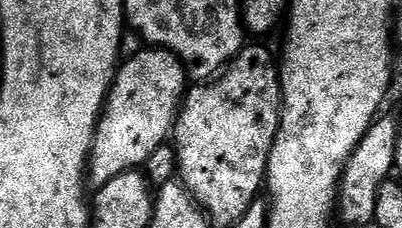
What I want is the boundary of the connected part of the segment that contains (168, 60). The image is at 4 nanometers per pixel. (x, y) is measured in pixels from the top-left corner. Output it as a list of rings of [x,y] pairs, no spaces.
[[[141,48],[134,58],[120,63],[105,98],[97,131],[93,137],[93,153],[89,155],[87,178],[94,187],[105,186],[115,176],[144,167],[155,148],[166,145],[181,100],[187,93],[187,71],[168,50]]]

